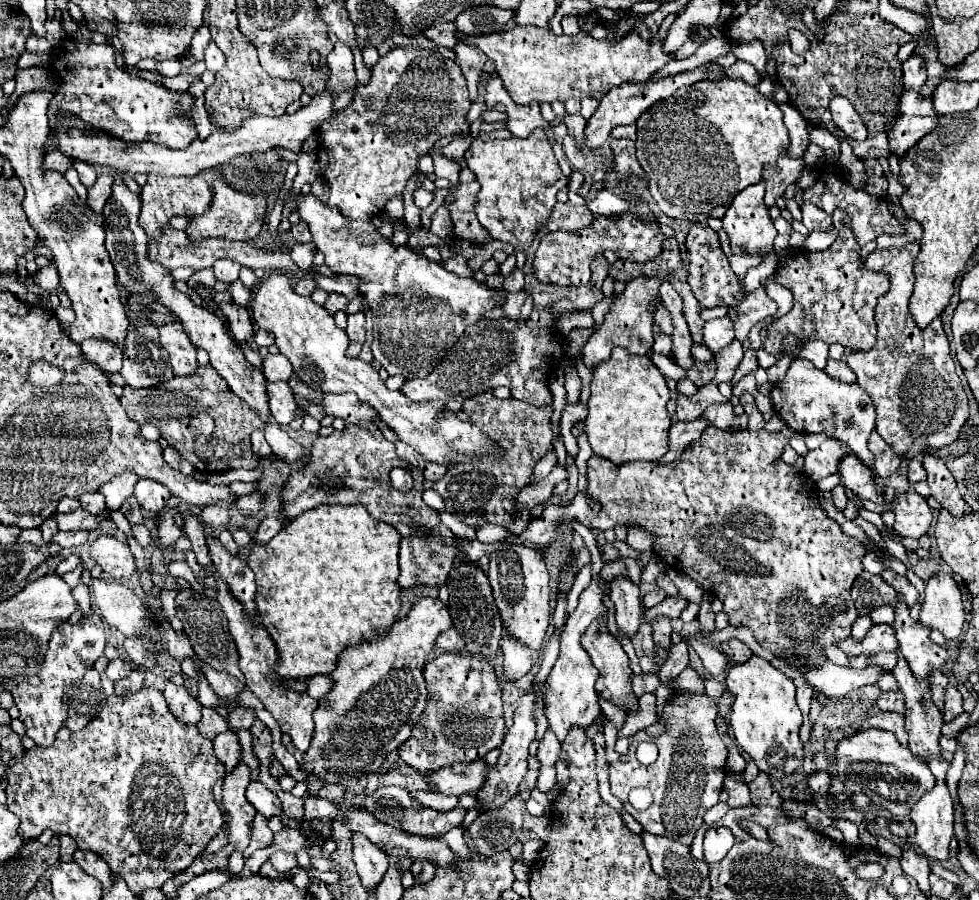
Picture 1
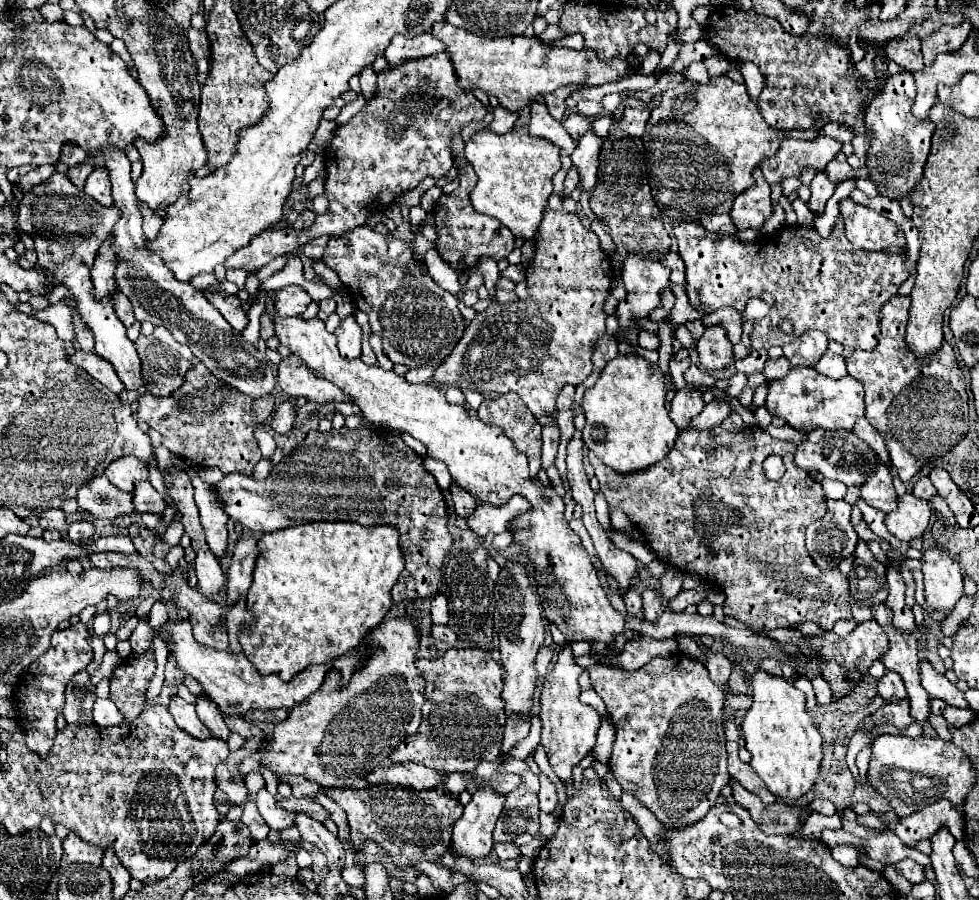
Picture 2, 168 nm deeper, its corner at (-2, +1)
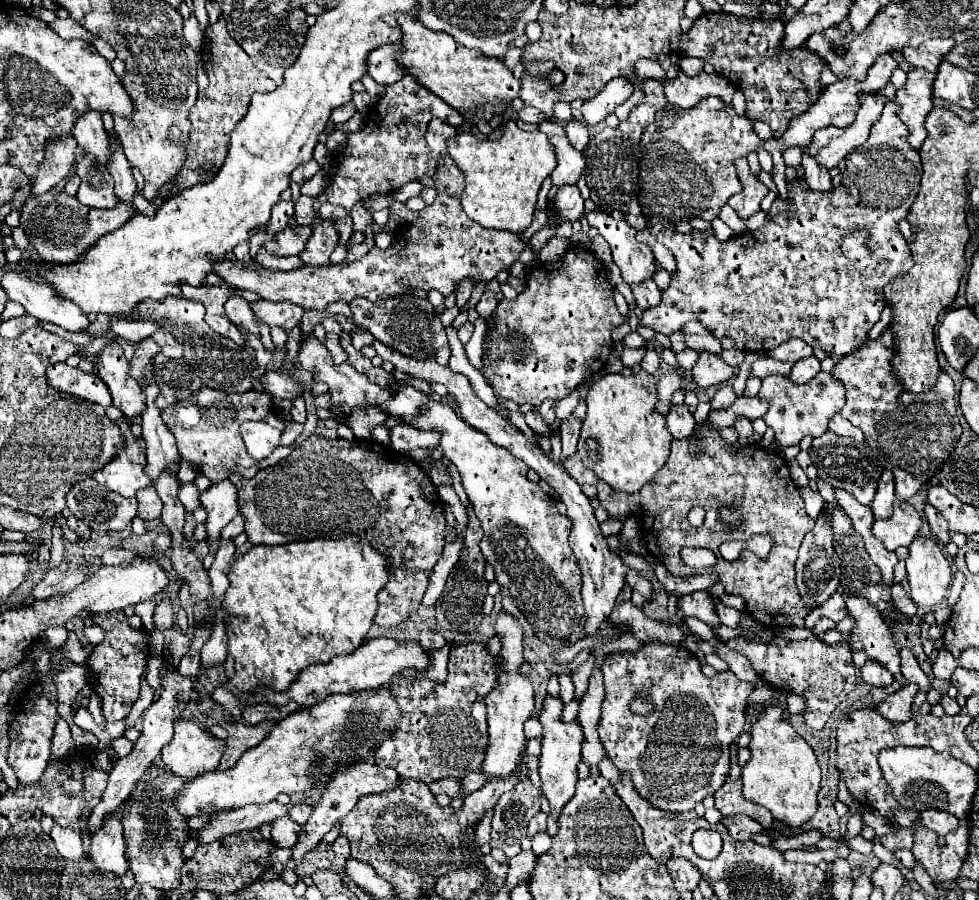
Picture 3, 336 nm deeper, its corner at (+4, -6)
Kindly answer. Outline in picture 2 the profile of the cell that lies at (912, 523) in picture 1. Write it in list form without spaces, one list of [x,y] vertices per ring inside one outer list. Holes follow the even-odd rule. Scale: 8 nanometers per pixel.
[[[904,493],[898,497],[898,509],[888,513],[884,523],[886,529],[900,541],[910,541],[914,537],[922,537],[928,521],[930,521],[932,509],[928,501],[914,497],[912,493]]]

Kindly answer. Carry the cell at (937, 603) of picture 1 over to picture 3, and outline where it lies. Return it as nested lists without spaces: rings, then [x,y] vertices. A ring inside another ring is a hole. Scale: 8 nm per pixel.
[[[918,536],[910,546],[910,558],[906,560],[906,570],[908,570],[908,582],[910,582],[910,594],[912,600],[920,606],[920,608],[934,608],[940,602],[946,600],[948,596],[948,588],[952,582],[952,570],[950,570],[950,562],[944,558],[940,546],[932,540],[932,538],[922,538]]]

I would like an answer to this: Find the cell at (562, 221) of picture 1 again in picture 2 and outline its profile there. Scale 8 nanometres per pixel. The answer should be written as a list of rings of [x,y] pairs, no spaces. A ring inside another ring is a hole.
[[[546,209],[544,211],[544,219],[540,223],[540,237],[538,237],[538,243],[536,243],[536,255],[534,255],[534,261],[530,263],[530,267],[526,269],[526,281],[528,281],[528,297],[522,299],[522,301],[516,301],[516,303],[508,303],[508,305],[500,305],[496,301],[490,303],[490,307],[482,313],[478,313],[472,323],[464,329],[464,337],[460,339],[460,343],[454,347],[454,351],[446,357],[446,361],[442,361],[442,365],[434,371],[434,383],[440,383],[440,385],[456,385],[460,387],[462,391],[498,391],[498,393],[518,393],[520,399],[526,403],[526,407],[534,413],[534,415],[544,415],[546,411],[554,411],[554,401],[556,401],[556,393],[560,393],[560,389],[564,385],[580,385],[594,369],[592,365],[592,351],[594,351],[594,345],[600,337],[604,337],[606,333],[606,313],[604,313],[604,301],[610,293],[610,283],[612,283],[612,265],[610,265],[610,259],[608,255],[600,249],[600,243],[598,243],[598,237],[592,233],[592,231],[586,231],[580,223],[580,217],[576,213],[566,213],[566,211],[552,211],[552,209]]]

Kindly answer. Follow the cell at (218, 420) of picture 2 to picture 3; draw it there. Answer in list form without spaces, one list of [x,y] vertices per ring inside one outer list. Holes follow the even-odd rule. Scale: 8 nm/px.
[[[202,386],[190,400],[180,400],[178,404],[164,408],[162,420],[174,434],[182,460],[196,464],[212,482],[222,482],[232,472],[244,478],[252,478],[258,472],[258,462],[254,462],[244,448],[240,426],[248,420],[262,420],[270,410],[272,398],[266,392],[250,390],[244,394],[224,394]]]

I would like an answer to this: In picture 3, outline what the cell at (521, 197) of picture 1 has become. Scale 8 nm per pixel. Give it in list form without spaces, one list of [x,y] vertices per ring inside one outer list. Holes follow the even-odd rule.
[[[508,120],[498,140],[478,140],[474,134],[458,134],[448,146],[452,160],[466,174],[466,190],[462,194],[464,212],[486,228],[524,232],[532,224],[540,186],[556,168],[556,152],[546,134],[520,130],[514,120]]]

